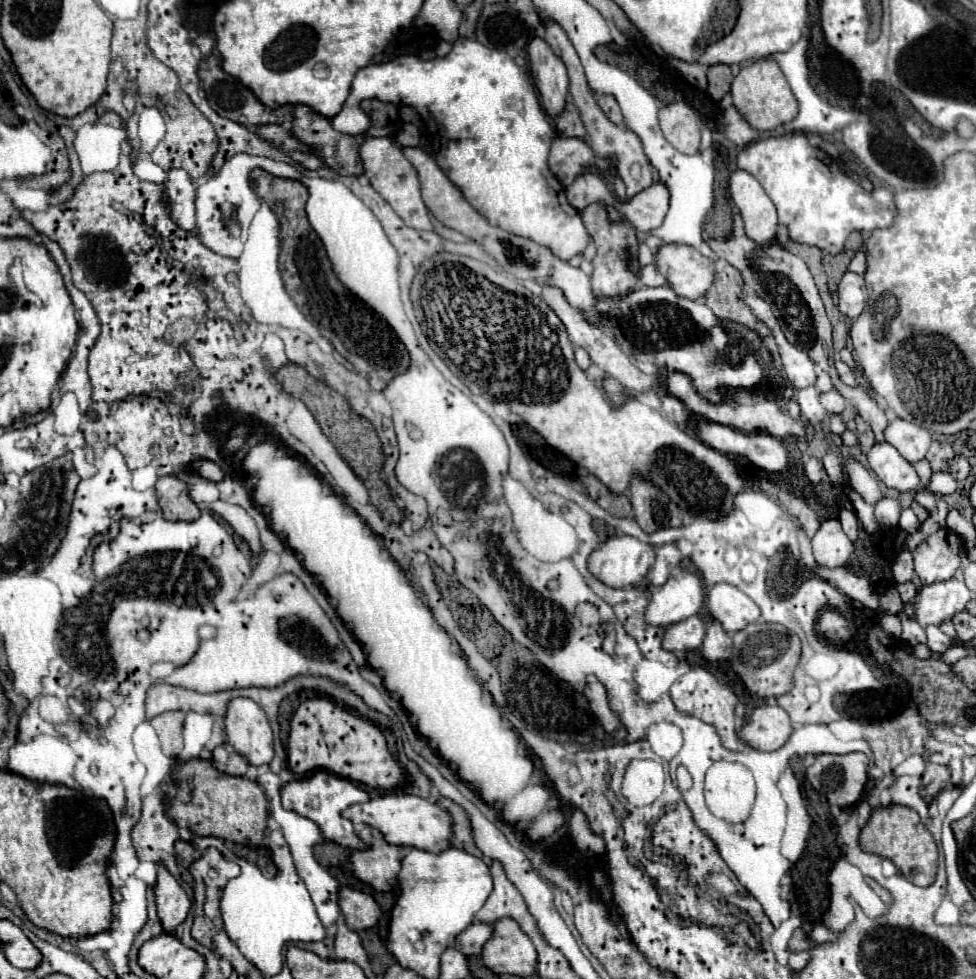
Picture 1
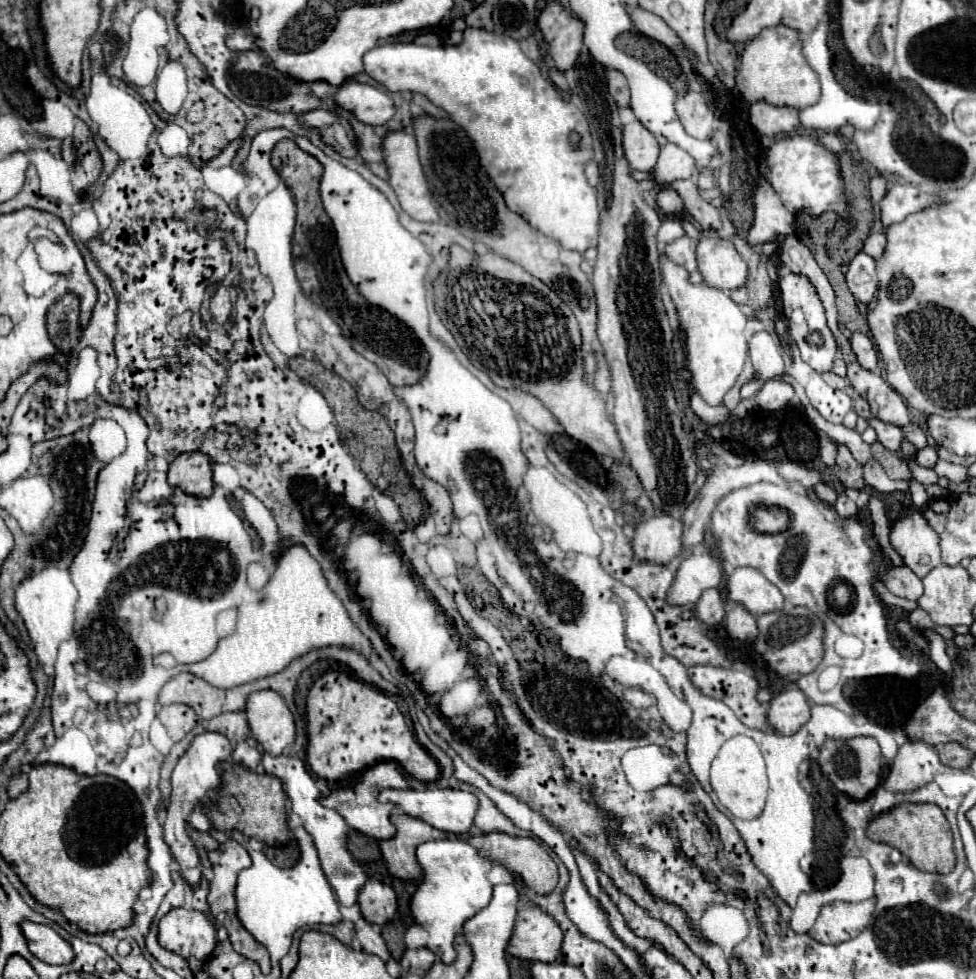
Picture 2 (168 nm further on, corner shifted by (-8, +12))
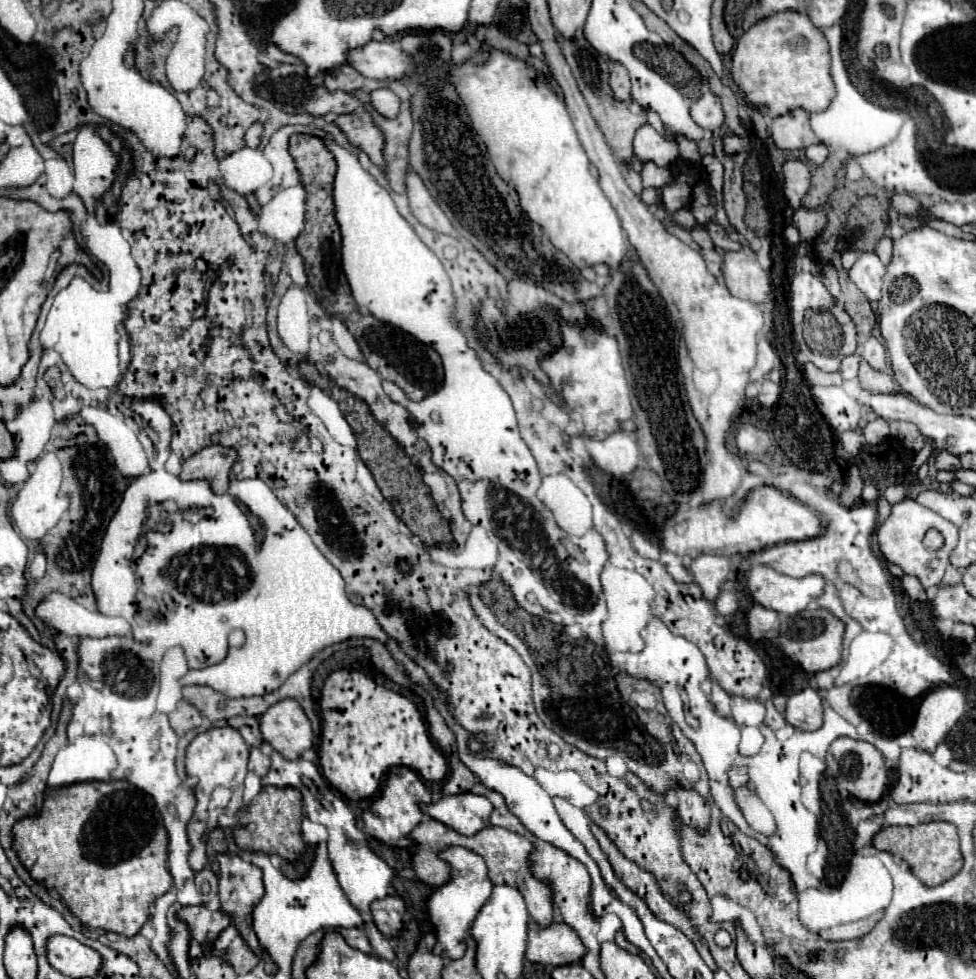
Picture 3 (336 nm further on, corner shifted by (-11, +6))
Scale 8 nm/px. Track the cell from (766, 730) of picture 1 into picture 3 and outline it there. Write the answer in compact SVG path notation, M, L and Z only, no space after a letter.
M804 688L788 698L786 704L786 722L794 728L812 732L822 726L822 698L818 690Z

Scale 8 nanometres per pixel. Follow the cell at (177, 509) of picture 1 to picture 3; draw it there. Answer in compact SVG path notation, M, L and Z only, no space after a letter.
M206 446L198 454L190 456L182 464L180 480L208 480L214 494L224 494L228 490L228 474L238 454L224 446Z

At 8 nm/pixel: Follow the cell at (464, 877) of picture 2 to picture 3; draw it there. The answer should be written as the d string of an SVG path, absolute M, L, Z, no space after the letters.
M452 846L444 852L438 854L440 860L452 864L452 874L450 880L446 884L442 884L430 898L428 898L428 916L432 920L432 924L436 926L436 946L434 946L434 954L442 956L442 958L462 958L466 944L464 944L464 934L468 932L468 928L472 926L474 918L480 914L482 906L490 902L492 896L492 880L488 878L488 868L486 862L460 846Z

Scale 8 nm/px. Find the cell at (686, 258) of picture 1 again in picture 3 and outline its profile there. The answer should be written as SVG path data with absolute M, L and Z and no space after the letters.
M750 248L738 252L724 252L722 274L726 288L744 300L764 304L770 300L770 278L758 266Z

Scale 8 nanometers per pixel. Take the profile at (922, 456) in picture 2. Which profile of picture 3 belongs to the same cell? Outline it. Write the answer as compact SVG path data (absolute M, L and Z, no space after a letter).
M942 450L942 452L936 454L936 462L934 464L936 464L938 470L950 470L950 472L954 472L954 470L960 468L960 458L954 456L954 454L946 454Z

